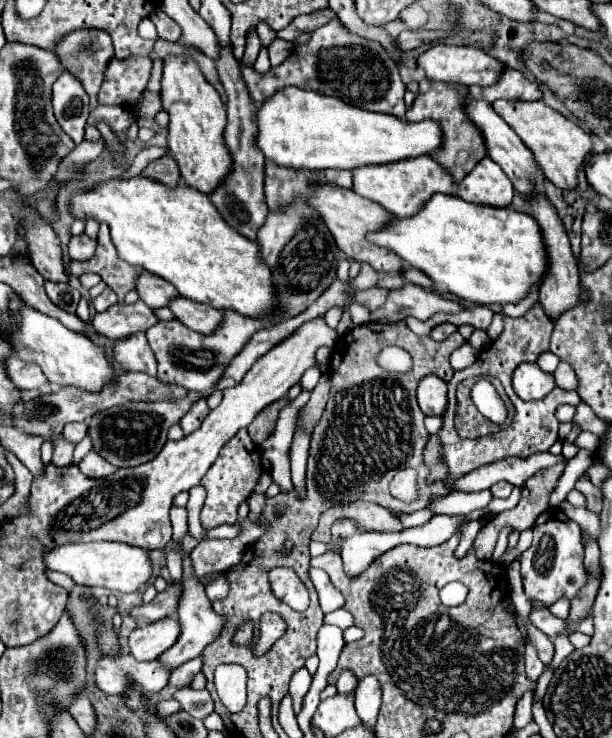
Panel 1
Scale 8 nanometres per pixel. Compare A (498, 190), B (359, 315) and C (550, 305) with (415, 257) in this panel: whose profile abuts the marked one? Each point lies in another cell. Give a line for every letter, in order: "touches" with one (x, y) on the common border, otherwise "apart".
A: touches (479, 204)
B: apart
C: touches (542, 236)

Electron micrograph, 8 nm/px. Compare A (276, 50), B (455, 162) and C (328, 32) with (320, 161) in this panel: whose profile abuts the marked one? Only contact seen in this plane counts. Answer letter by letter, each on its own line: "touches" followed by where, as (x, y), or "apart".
A: apart
B: touches (436, 122)
C: touches (335, 97)

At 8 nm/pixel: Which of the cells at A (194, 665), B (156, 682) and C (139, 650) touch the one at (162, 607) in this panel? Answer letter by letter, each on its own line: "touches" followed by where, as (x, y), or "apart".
A: apart
B: apart
C: touches (158, 620)

